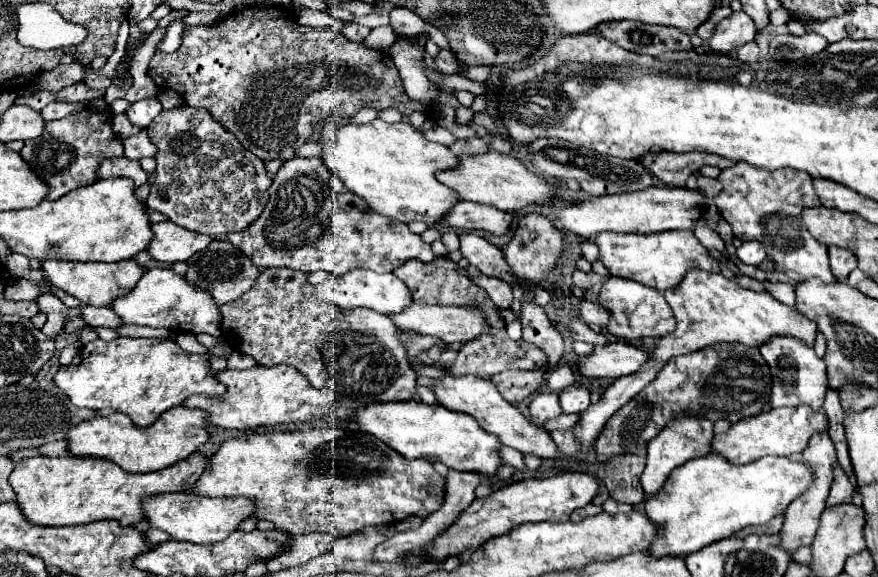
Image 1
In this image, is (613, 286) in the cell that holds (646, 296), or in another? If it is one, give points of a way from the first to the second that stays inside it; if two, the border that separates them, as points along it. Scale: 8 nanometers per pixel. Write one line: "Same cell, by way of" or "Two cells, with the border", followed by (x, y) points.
Same cell, by way of (630, 293)

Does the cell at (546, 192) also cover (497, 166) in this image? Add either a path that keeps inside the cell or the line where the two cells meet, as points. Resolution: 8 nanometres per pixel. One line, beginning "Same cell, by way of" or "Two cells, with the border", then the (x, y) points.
Same cell, by way of (521, 177)

